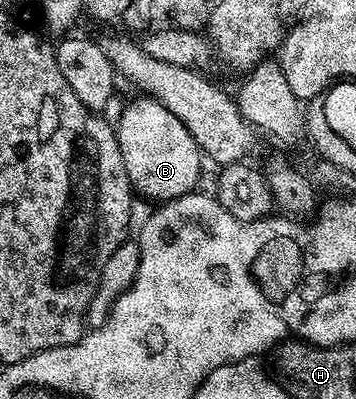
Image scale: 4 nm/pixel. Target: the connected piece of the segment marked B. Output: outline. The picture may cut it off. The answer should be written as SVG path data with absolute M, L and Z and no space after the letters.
M138 97L121 109L120 120L116 122L117 138L133 191L155 202L193 193L204 163L195 138L157 98Z

